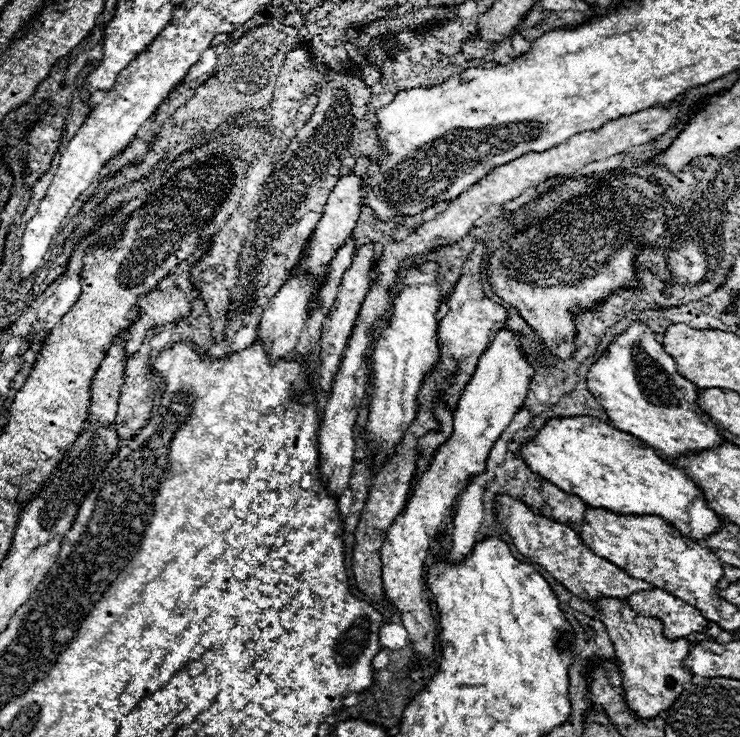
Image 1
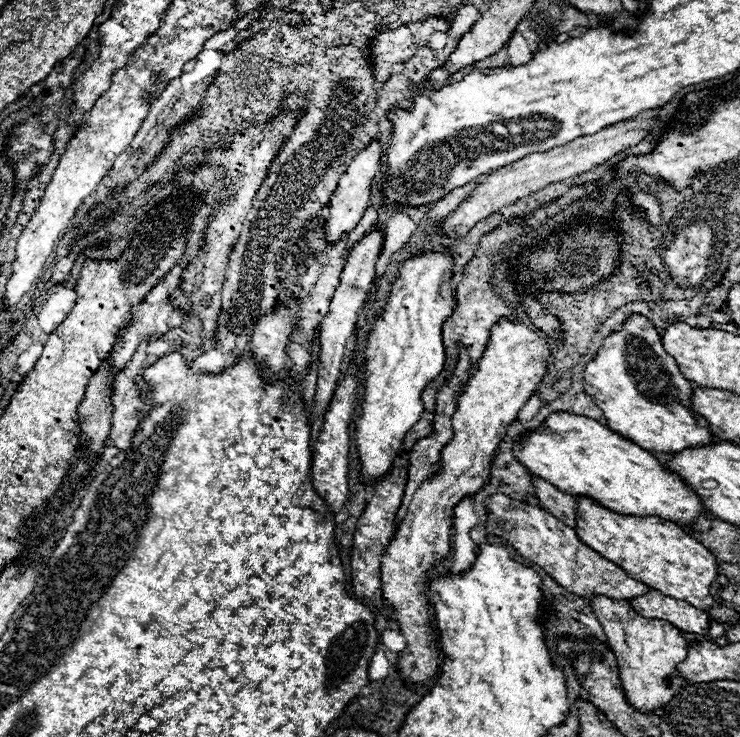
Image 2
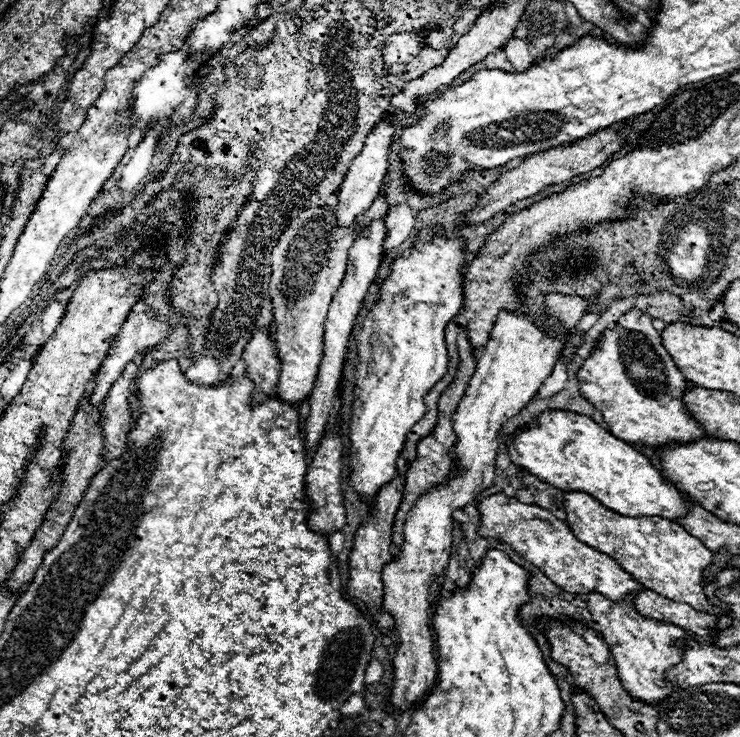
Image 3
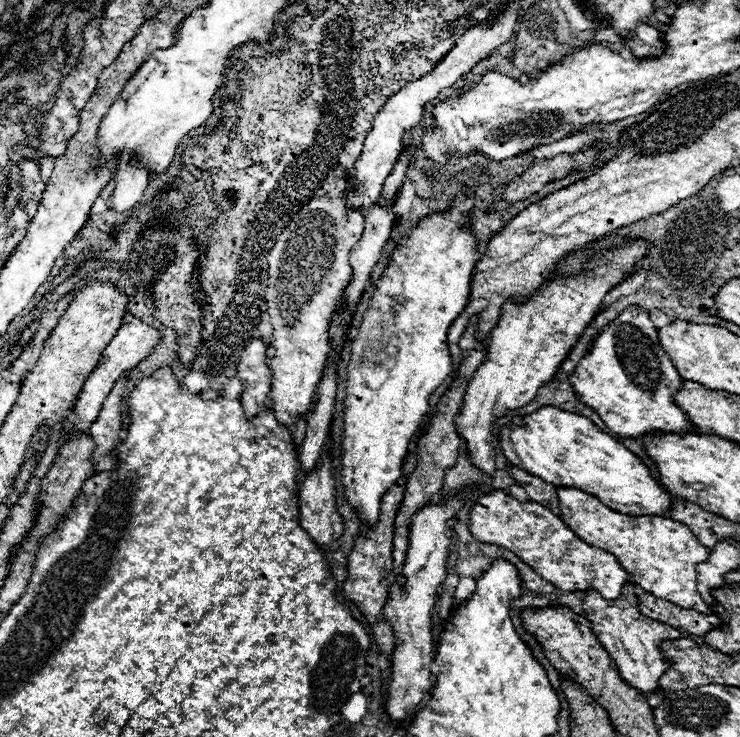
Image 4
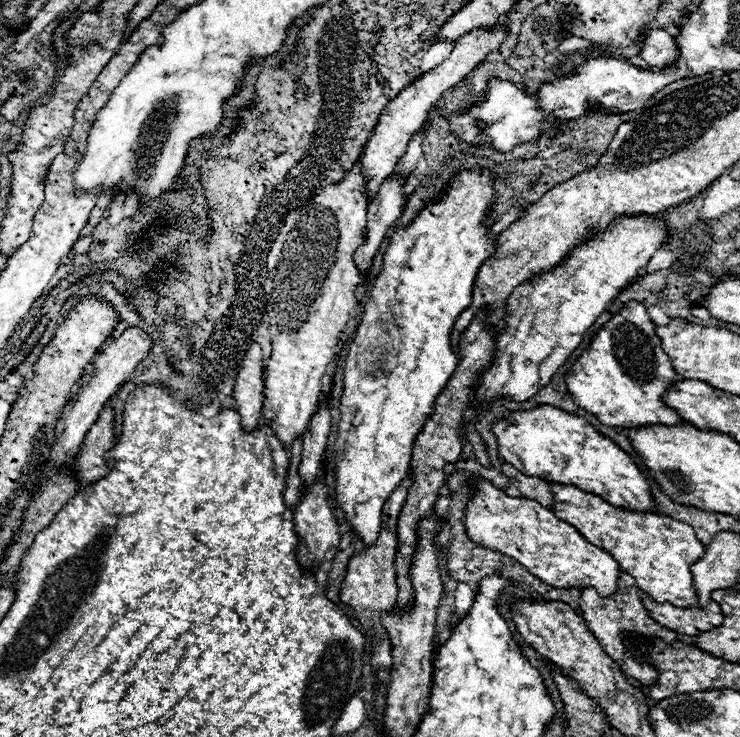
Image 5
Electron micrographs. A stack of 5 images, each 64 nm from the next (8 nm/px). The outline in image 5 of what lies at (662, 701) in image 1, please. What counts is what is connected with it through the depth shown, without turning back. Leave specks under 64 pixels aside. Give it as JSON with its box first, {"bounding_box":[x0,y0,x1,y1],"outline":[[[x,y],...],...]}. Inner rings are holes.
{"bounding_box":[580,580,676,684],"outline":[[[624,580],[618,582],[618,590],[616,594],[602,598],[598,596],[598,592],[594,588],[584,588],[582,590],[582,598],[580,598],[580,610],[582,610],[582,618],[588,622],[588,628],[592,630],[592,634],[600,640],[603,650],[620,664],[622,672],[628,678],[638,680],[640,684],[654,684],[658,678],[658,672],[650,666],[650,664],[642,664],[642,661],[634,658],[626,650],[622,641],[622,634],[638,634],[638,636],[646,636],[646,638],[662,638],[664,642],[674,642],[676,640],[676,632],[668,630],[664,626],[660,626],[658,622],[654,622],[648,612],[644,610],[642,602],[640,602],[640,594],[638,594],[638,586],[636,584],[626,584]]]}

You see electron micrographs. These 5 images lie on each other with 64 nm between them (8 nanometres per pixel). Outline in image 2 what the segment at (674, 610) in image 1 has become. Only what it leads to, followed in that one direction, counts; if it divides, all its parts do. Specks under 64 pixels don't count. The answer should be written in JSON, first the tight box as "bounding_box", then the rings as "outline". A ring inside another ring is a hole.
{"bounding_box":[630,590,711,634],"outline":[[[650,590],[642,596],[630,600],[632,608],[644,618],[658,618],[674,624],[682,632],[694,634],[708,634],[711,619],[702,612],[681,600],[664,598],[658,590]]]}

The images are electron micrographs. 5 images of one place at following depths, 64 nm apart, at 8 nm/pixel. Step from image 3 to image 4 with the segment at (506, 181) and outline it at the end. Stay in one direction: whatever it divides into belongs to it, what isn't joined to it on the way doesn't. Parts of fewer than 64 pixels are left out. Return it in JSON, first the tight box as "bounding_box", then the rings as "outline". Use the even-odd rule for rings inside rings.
{"bounding_box":[496,150,594,208],"outline":[[[588,150],[584,154],[558,154],[552,160],[536,160],[530,170],[526,170],[522,176],[514,178],[506,184],[504,194],[496,200],[496,208],[506,208],[508,204],[514,204],[534,192],[538,192],[546,182],[562,178],[574,168],[590,168],[594,162],[594,150]]]}

